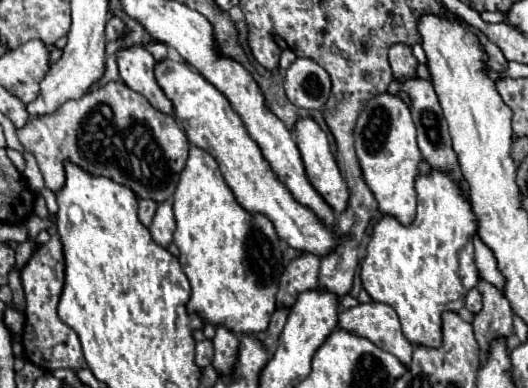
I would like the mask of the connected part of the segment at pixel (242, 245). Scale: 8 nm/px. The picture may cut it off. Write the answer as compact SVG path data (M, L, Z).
M190 146L190 158L174 192L174 220L174 242L180 250L180 264L192 286L188 310L198 312L210 324L224 324L234 334L266 330L276 308L278 278L284 270L278 234L264 214L250 214L238 204L234 192L224 182L216 160L198 146Z

